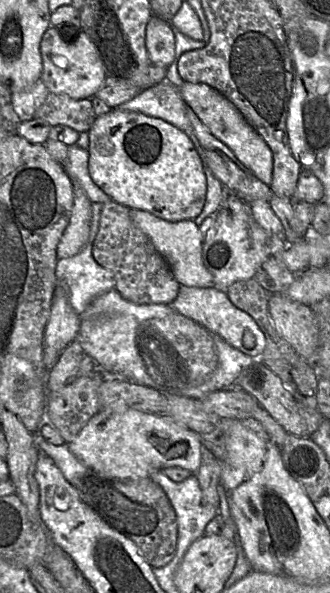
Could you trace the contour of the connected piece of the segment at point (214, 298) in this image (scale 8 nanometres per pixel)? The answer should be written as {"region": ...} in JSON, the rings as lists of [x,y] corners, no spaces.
{"region":[[[180,285],[177,297],[170,305],[163,306],[171,309],[173,307],[180,314],[206,327],[212,334],[218,335],[229,345],[243,353],[246,352],[246,350],[242,348],[245,335],[243,332],[247,328],[253,329],[260,327],[256,320],[254,320],[255,326],[251,318],[245,314],[246,312],[235,307],[226,292],[216,288],[198,288]]]}

